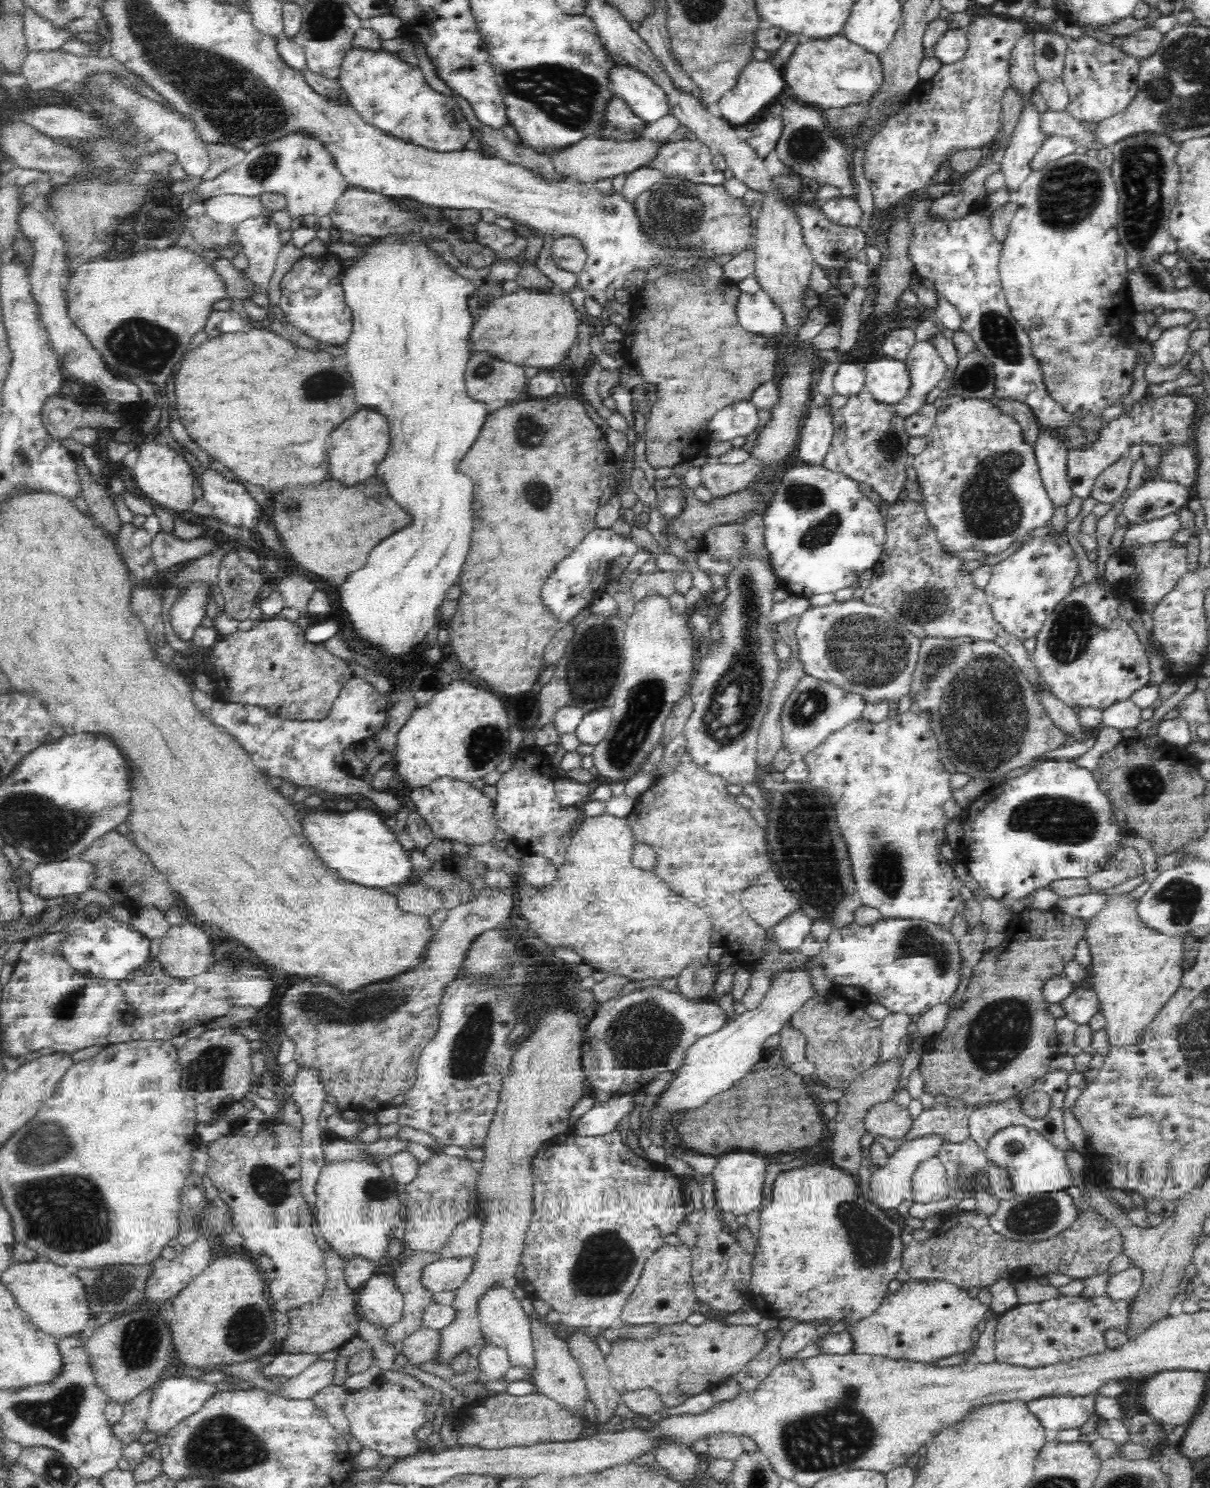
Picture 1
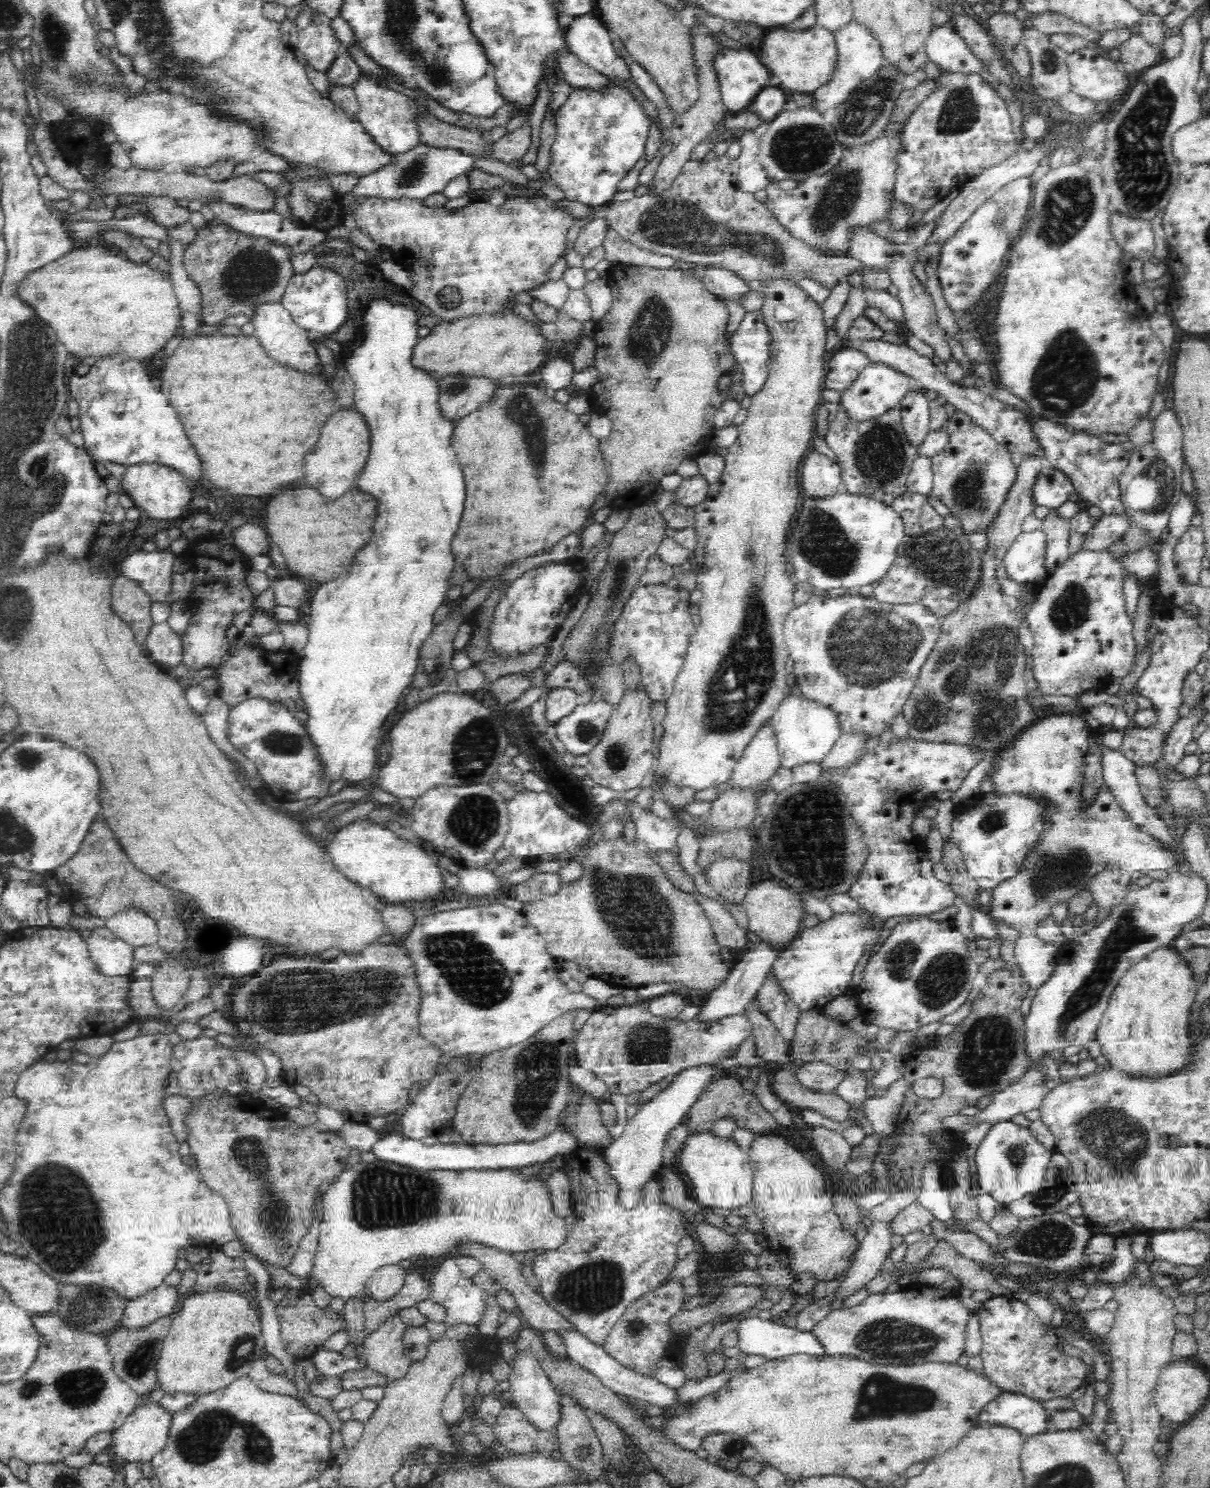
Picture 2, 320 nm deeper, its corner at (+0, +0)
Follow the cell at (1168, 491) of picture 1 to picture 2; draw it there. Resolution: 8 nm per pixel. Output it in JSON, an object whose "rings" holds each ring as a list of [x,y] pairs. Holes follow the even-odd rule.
{"rings":[[[1126,510],[1117,515],[1102,515],[1098,524],[1086,532],[1081,549],[1104,551],[1118,541],[1132,526],[1133,520]]]}

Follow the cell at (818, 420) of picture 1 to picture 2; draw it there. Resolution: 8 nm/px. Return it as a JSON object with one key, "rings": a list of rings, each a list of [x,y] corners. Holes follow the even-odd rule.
{"rings":[[[813,448],[806,452],[800,474],[802,474],[802,493],[812,497],[832,494],[838,491],[838,486],[842,482],[838,464]]]}

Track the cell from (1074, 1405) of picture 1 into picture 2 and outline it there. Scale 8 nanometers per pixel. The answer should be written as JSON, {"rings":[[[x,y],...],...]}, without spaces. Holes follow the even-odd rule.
{"rings":[[[1003,1393],[986,1404],[975,1426],[986,1426],[988,1423],[1012,1427],[1024,1438],[1051,1430],[1050,1415],[1044,1409],[1043,1401],[1015,1393]]]}

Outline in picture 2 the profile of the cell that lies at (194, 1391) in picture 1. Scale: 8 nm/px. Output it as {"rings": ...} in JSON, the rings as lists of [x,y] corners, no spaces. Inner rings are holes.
{"rings":[[[142,1398],[139,1405],[127,1417],[124,1424],[112,1431],[109,1450],[111,1450],[113,1464],[116,1466],[118,1464],[125,1464],[125,1462],[140,1461],[148,1467],[152,1457],[158,1455],[165,1447],[168,1440],[170,1422],[172,1422],[172,1414],[172,1411],[162,1407],[160,1401],[154,1402],[154,1400]]]}

